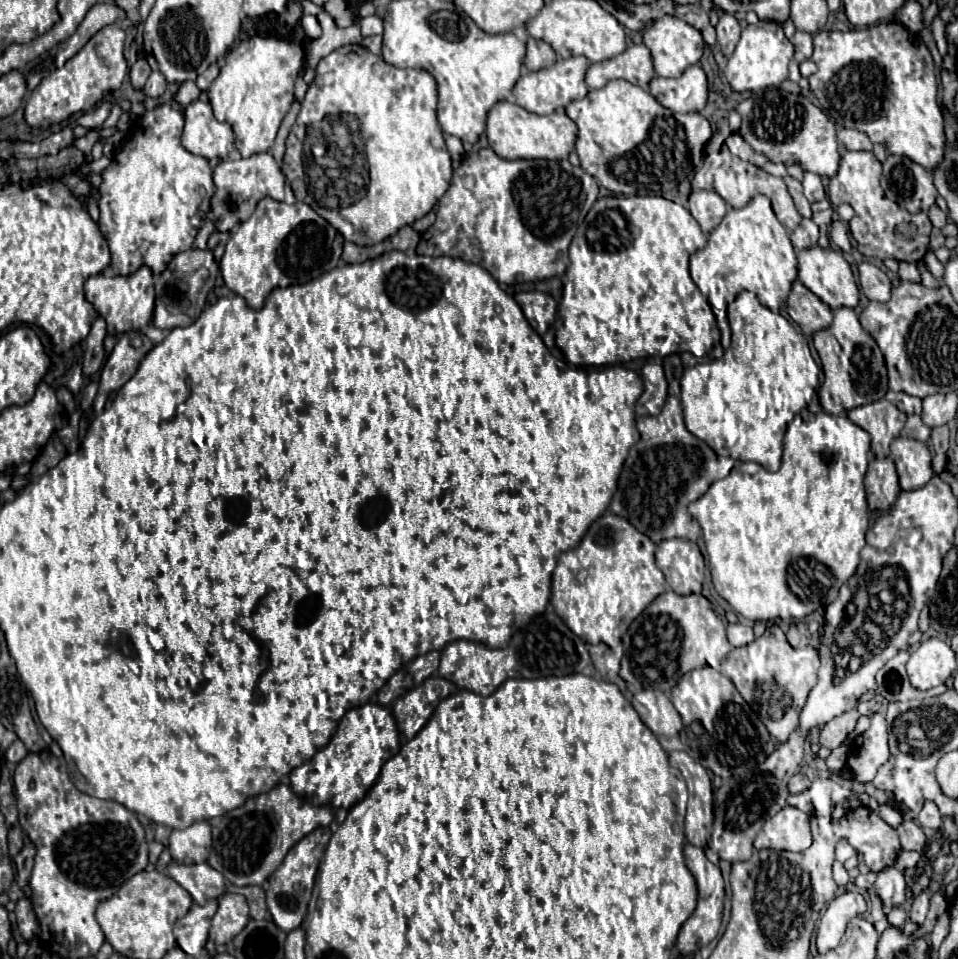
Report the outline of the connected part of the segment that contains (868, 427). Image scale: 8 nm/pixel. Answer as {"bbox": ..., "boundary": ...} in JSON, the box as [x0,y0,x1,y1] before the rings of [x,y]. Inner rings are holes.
{"bbox":[848,398,906,458],"boundary":[[[884,398],[848,410],[848,418],[870,434],[872,452],[878,458],[889,454],[890,442],[900,434],[906,422],[906,414]]]}

